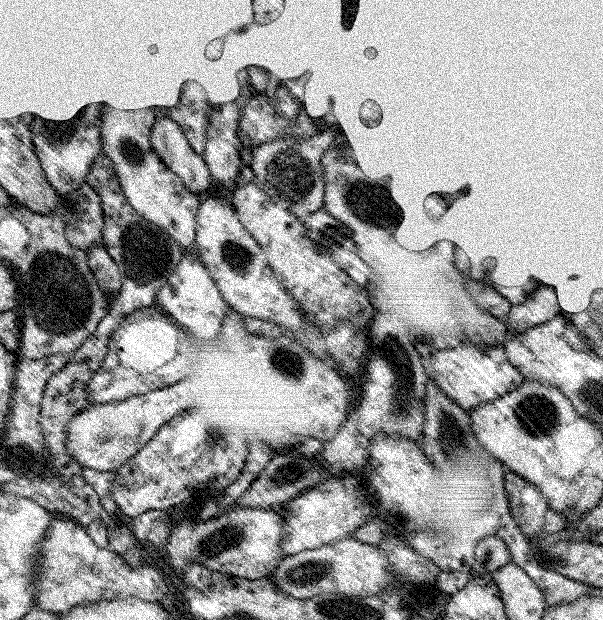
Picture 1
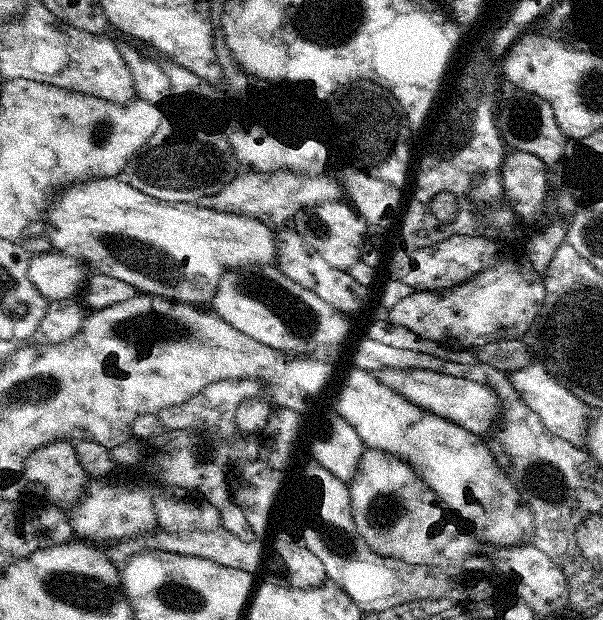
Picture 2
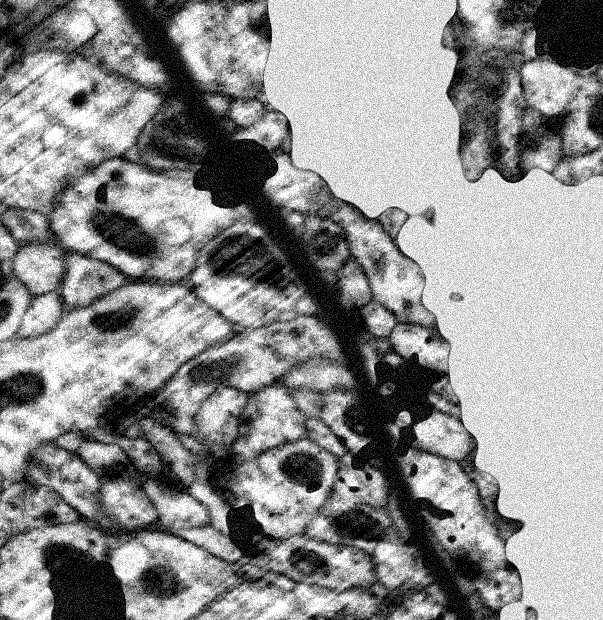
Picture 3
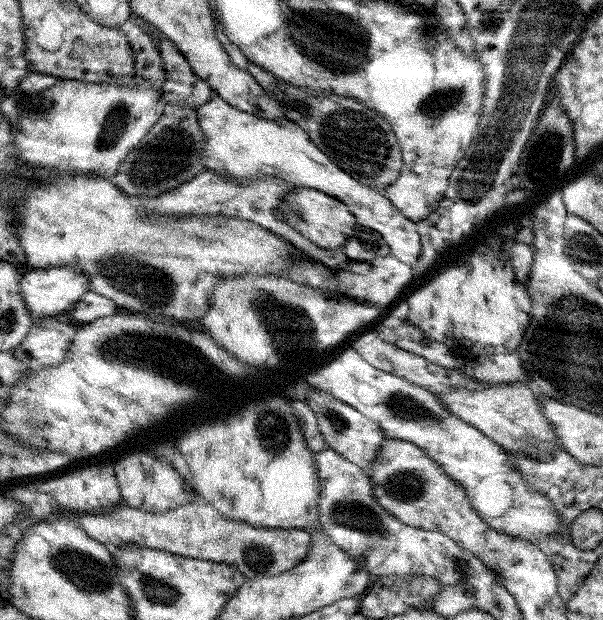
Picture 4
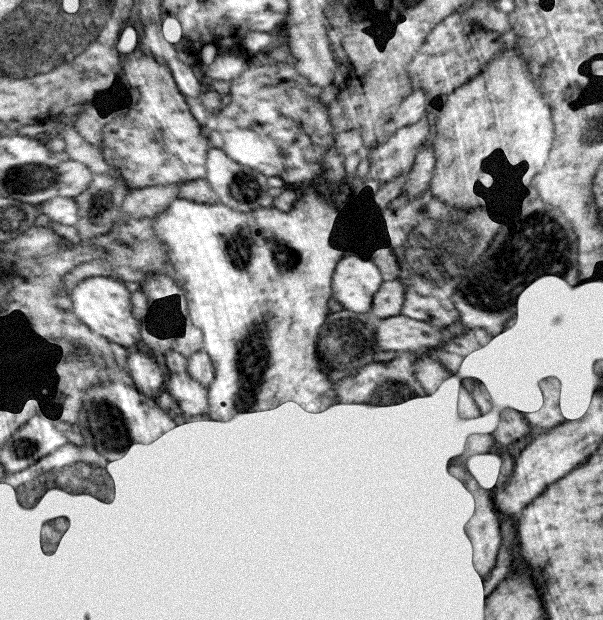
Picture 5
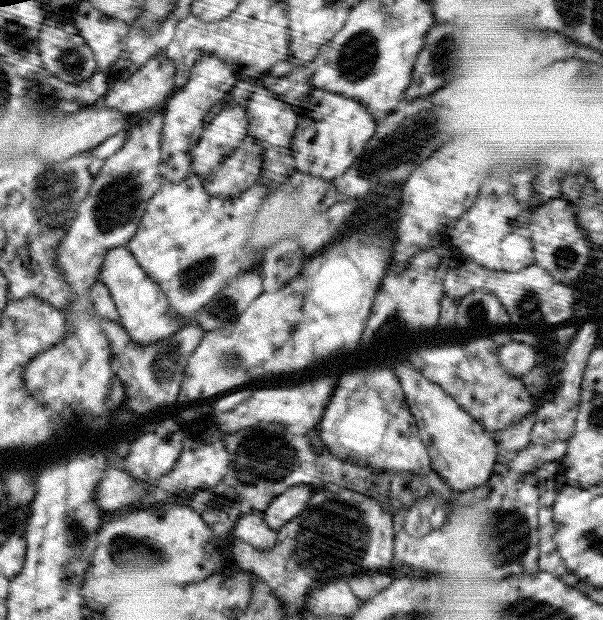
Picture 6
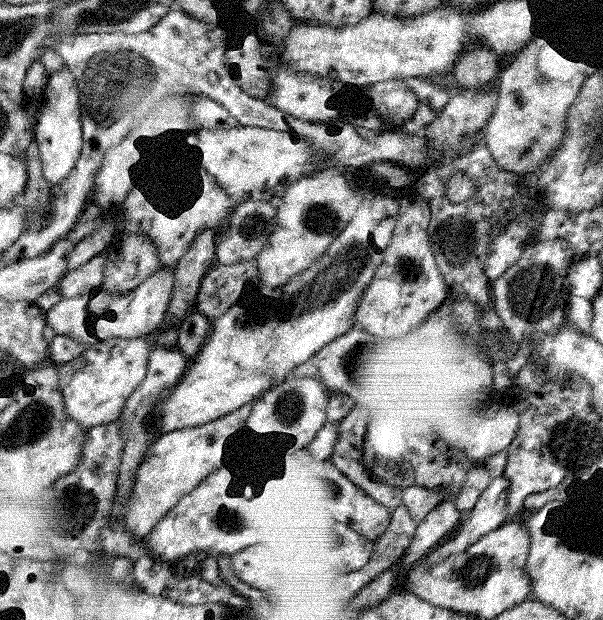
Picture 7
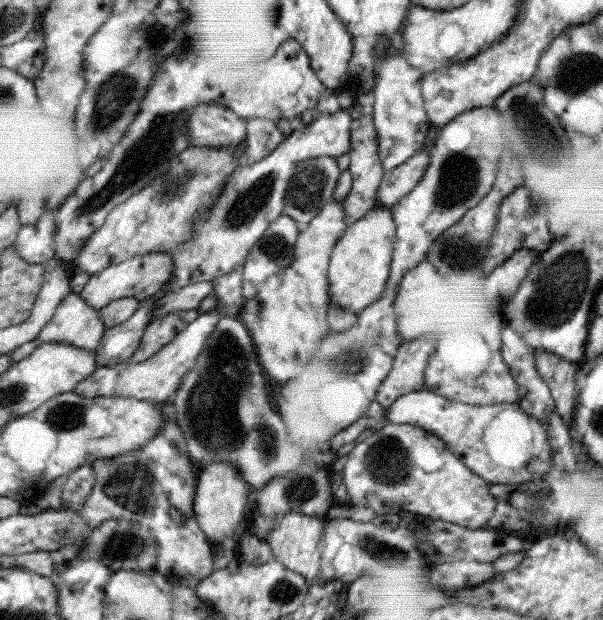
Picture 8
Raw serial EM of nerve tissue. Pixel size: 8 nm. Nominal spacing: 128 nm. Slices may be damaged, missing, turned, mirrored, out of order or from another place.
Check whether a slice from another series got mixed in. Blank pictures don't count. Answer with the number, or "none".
5

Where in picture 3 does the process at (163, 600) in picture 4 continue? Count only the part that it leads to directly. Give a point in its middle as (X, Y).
(157, 581)

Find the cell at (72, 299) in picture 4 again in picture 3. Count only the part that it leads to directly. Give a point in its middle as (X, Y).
(38, 266)

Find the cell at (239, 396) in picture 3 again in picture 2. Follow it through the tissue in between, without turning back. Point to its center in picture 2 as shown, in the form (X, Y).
(251, 416)

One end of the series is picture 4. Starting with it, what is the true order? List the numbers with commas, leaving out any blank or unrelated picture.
4, 2, 3, 7, 6, 1, 8

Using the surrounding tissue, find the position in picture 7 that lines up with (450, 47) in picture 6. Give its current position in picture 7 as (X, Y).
(67, 520)

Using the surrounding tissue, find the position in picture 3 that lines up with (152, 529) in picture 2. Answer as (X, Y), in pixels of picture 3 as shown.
(145, 515)

